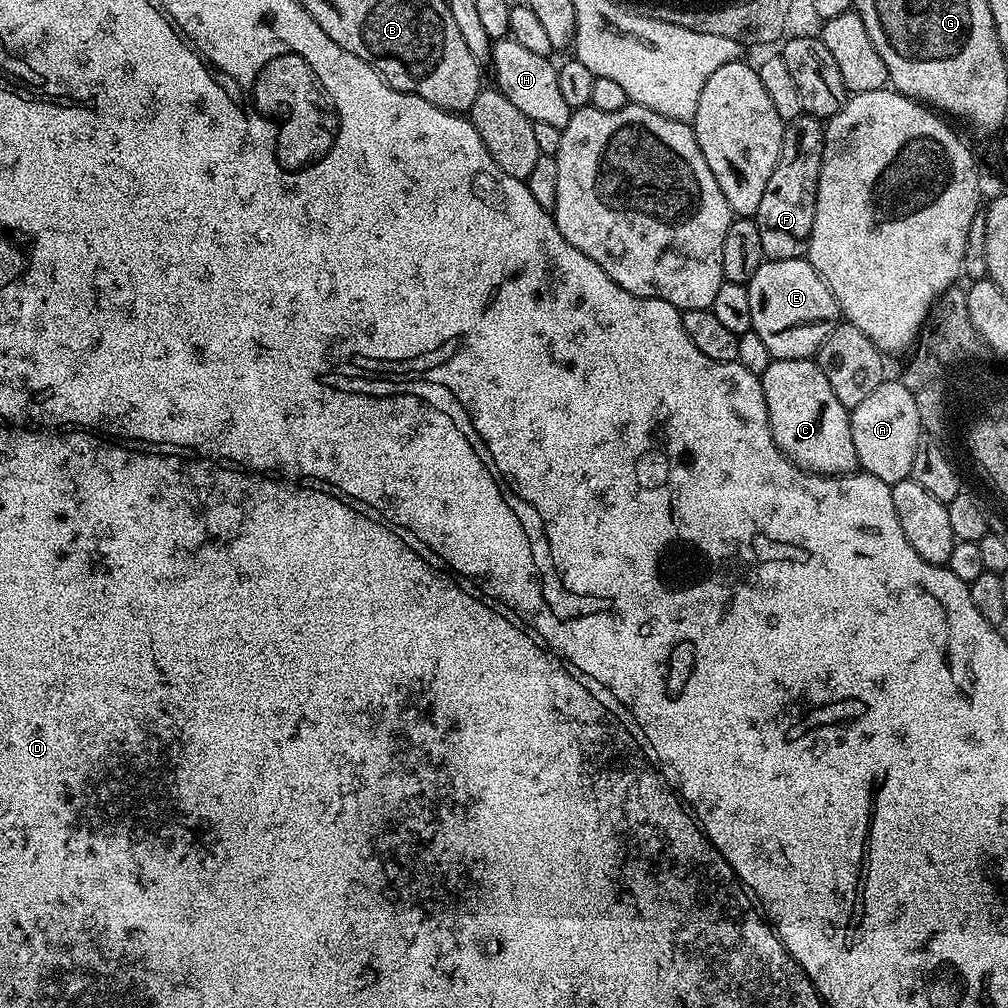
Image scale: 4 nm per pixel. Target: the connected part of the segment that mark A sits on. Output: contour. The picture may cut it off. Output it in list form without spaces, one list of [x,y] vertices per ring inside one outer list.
[[[885,378],[858,406],[851,409],[850,434],[854,438],[856,463],[863,471],[887,484],[897,484],[909,479],[914,466],[914,450],[922,429],[918,405],[913,394],[899,378]]]

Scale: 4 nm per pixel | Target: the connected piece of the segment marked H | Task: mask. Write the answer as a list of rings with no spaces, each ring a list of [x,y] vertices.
[[[511,38],[495,41],[492,45],[490,57],[490,69],[496,75],[495,87],[500,89],[522,114],[526,114],[531,120],[546,122],[549,126],[558,126],[561,130],[570,122],[573,109],[566,106],[558,87],[557,65],[542,54],[534,54],[531,50],[525,50],[518,46],[518,42]]]

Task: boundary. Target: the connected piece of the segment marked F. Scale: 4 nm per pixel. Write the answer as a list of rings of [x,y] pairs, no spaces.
[[[802,114],[785,123],[778,166],[774,166],[770,182],[766,182],[766,191],[754,217],[758,238],[762,238],[762,250],[769,260],[799,260],[807,253],[814,226],[823,149],[824,124],[817,117]]]

